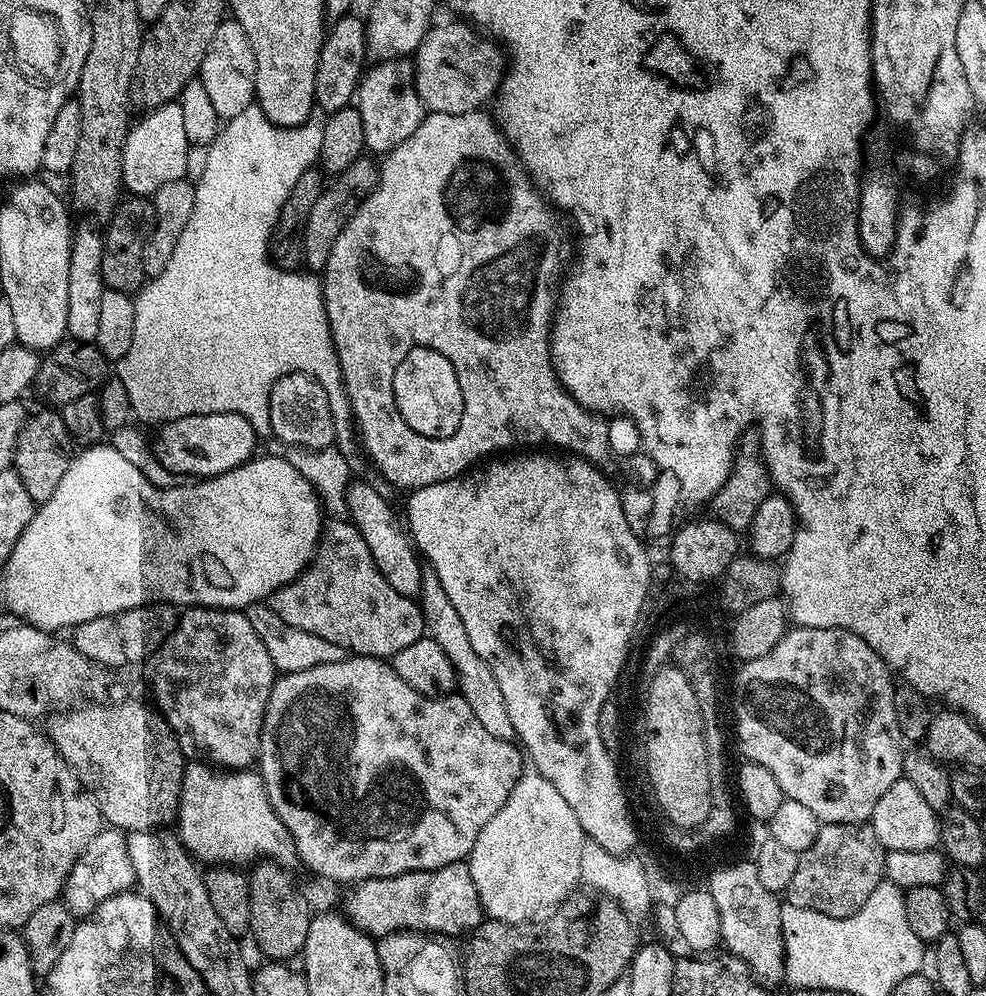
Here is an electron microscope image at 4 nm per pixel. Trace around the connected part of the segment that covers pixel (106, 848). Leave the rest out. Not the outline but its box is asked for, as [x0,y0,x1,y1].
[62,826,135,918]

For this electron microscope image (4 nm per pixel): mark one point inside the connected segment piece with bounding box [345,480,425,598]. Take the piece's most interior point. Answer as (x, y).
(371, 513)

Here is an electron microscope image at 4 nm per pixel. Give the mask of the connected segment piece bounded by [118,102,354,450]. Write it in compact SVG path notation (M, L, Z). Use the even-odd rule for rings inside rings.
M254 102L250 106L246 106L246 110L242 110L242 114L227 121L221 127L215 140L207 145L205 152L208 153L204 156L204 169L200 172L200 180L195 181L194 211L190 213L190 222L186 222L182 234L178 234L178 246L174 246L174 254L170 254L170 262L166 262L162 271L151 277L134 296L136 301L134 306L134 342L130 342L130 350L118 362L118 368L120 368L118 378L126 388L132 407L131 415L136 420L137 418L145 420L146 423L156 426L161 422L187 416L237 412L247 418L250 426L254 426L257 437L264 438L264 435L267 437L272 430L270 426L270 394L273 384L291 372L304 372L307 376L313 376L318 382L318 386L322 386L322 390L326 390L326 398L330 398L330 410L334 414L334 430L336 431L335 447L341 450L347 449L347 444L354 440L352 407L348 391L344 388L344 375L340 369L340 363L332 345L332 335L328 329L328 315L324 309L324 289L321 281L315 275L305 274L300 270L279 268L270 255L272 230L278 222L280 211L290 190L294 190L294 182L298 182L298 178L302 178L302 174L306 174L306 170L319 161L324 121L323 115L313 114L309 116L305 124L299 124L296 128L279 128L277 124L271 124L268 121L259 103Z

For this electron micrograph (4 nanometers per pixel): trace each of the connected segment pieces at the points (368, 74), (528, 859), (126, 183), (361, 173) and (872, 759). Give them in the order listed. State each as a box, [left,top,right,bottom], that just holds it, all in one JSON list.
[[354,58,426,154],[466,774,585,924],[122,102,190,198],[304,158,380,273],[736,627,905,824]]

